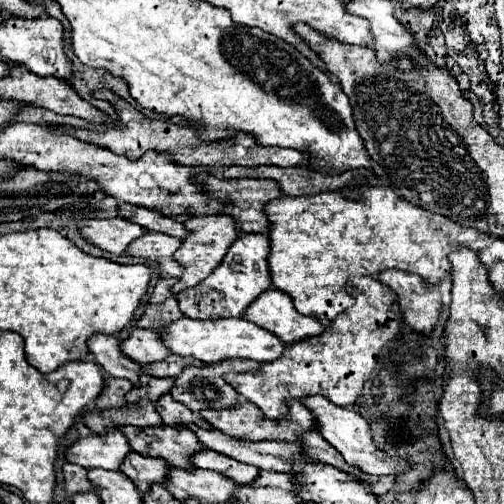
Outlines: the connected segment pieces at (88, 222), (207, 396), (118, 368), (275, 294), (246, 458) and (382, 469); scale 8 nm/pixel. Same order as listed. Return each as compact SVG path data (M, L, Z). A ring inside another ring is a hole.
M123 217L81 219L77 227L87 243L91 243L103 251L115 253L115 255L123 255L127 245L145 233L143 227L131 223Z
M219 361L217 365L205 365L205 367L193 367L189 365L185 371L181 371L175 379L175 385L171 387L171 395L175 401L183 403L187 409L193 413L199 413L203 409L227 409L231 405L239 403L239 395L231 385L223 381L223 369L233 369L233 371L257 371L259 363L257 361Z
M97 335L89 339L89 351L95 355L97 365L101 365L109 375L123 377L133 385L139 385L139 365L121 353L117 337Z
M275 287L261 293L261 297L257 297L249 309L245 309L245 319L275 333L287 345L323 331L323 325L317 319L297 313L293 301Z
M185 425L189 427L201 445L205 449L217 451L221 455L227 455L235 461L253 465L257 469L267 469L267 471L281 471L281 473L291 473L291 467L297 459L307 459L297 443L289 441L249 441L249 439L237 439L229 437L221 431L207 431L197 425Z
M317 395L305 397L305 399L301 399L301 403L305 407L309 407L309 411L313 413L315 429L321 433L321 437L329 445L333 445L351 467L355 467L355 469L359 469L359 471L363 471L367 475L397 475L397 473L409 469L405 459L401 459L401 457L387 457L385 453L375 449L373 439L371 439L371 427L355 409L337 407L337 405L329 403L329 399L317 397Z

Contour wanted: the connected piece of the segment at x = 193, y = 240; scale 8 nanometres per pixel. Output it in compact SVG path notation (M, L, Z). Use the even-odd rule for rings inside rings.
M205 215L205 217L189 217L185 221L185 229L189 229L189 235L183 239L183 245L175 251L175 259L181 263L181 267L185 269L181 275L181 281L187 287L197 285L201 279L205 279L213 267L217 267L221 263L221 259L225 257L229 245L239 237L237 229L235 229L235 221L229 215Z

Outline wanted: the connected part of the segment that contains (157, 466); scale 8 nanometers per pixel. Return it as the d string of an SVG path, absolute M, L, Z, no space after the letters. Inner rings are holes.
M131 451L129 457L125 457L125 461L121 463L119 471L125 473L125 477L129 477L141 493L149 493L151 483L165 481L167 469L169 465L165 461L155 459L155 457L145 457L145 455Z

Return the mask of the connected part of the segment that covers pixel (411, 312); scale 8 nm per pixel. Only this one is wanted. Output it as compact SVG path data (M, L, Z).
M387 269L377 277L383 285L387 285L399 301L403 321L419 333L431 333L437 323L441 303L441 293L437 287L425 287L423 279L413 273Z

